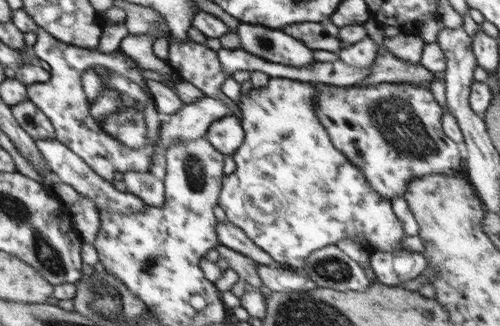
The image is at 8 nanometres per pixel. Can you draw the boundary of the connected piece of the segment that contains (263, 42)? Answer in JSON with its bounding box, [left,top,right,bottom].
[237,23,316,67]

